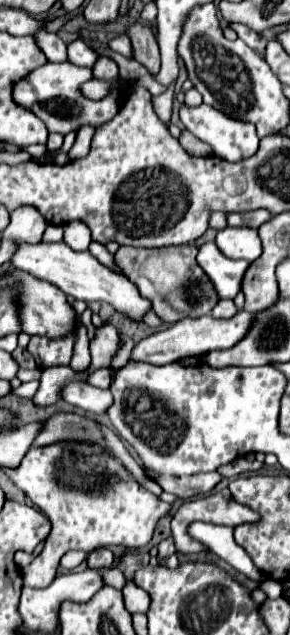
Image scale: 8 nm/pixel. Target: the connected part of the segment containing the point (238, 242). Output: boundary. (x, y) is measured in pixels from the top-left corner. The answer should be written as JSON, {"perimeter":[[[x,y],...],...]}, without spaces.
{"perimeter":[[[224,228],[216,236],[216,246],[228,258],[254,262],[262,254],[262,242],[254,228]]]}

